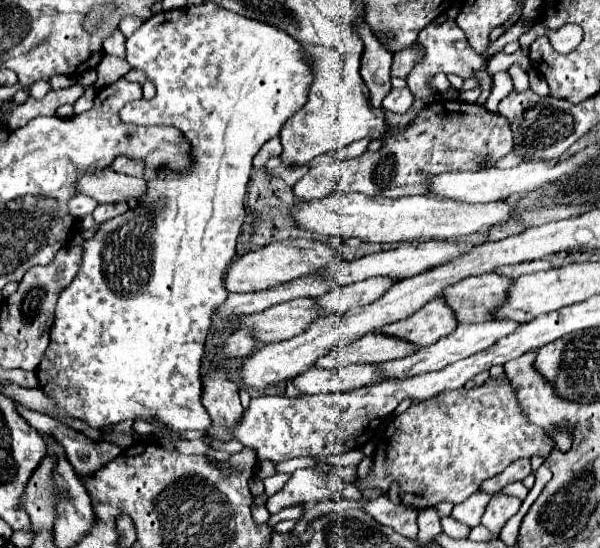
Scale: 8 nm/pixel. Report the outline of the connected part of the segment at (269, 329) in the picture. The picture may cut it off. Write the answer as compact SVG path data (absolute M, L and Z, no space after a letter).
M301 297L269 307L255 315L245 315L241 317L239 325L253 327L257 341L271 343L271 341L283 341L283 339L291 339L293 335L299 335L301 331L305 331L305 327L315 323L319 317L327 317L327 315L321 311L321 307L317 307L317 299Z

